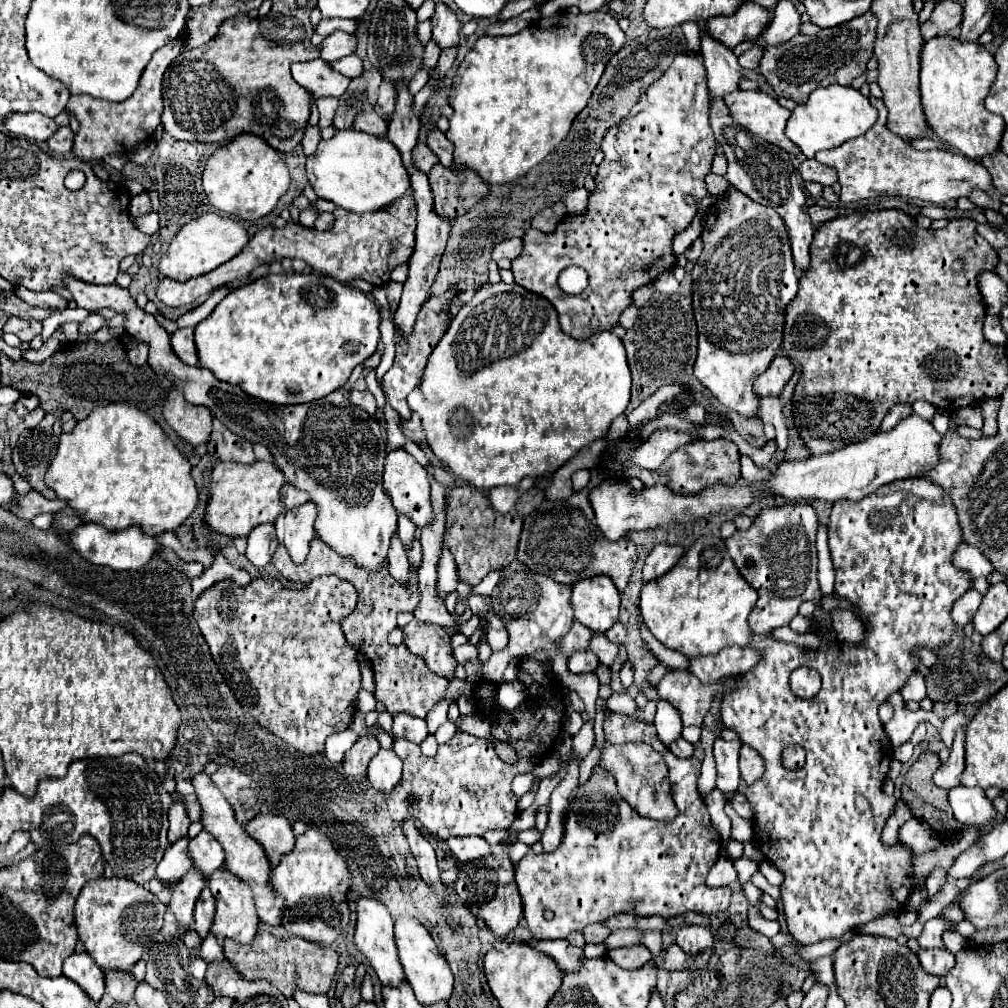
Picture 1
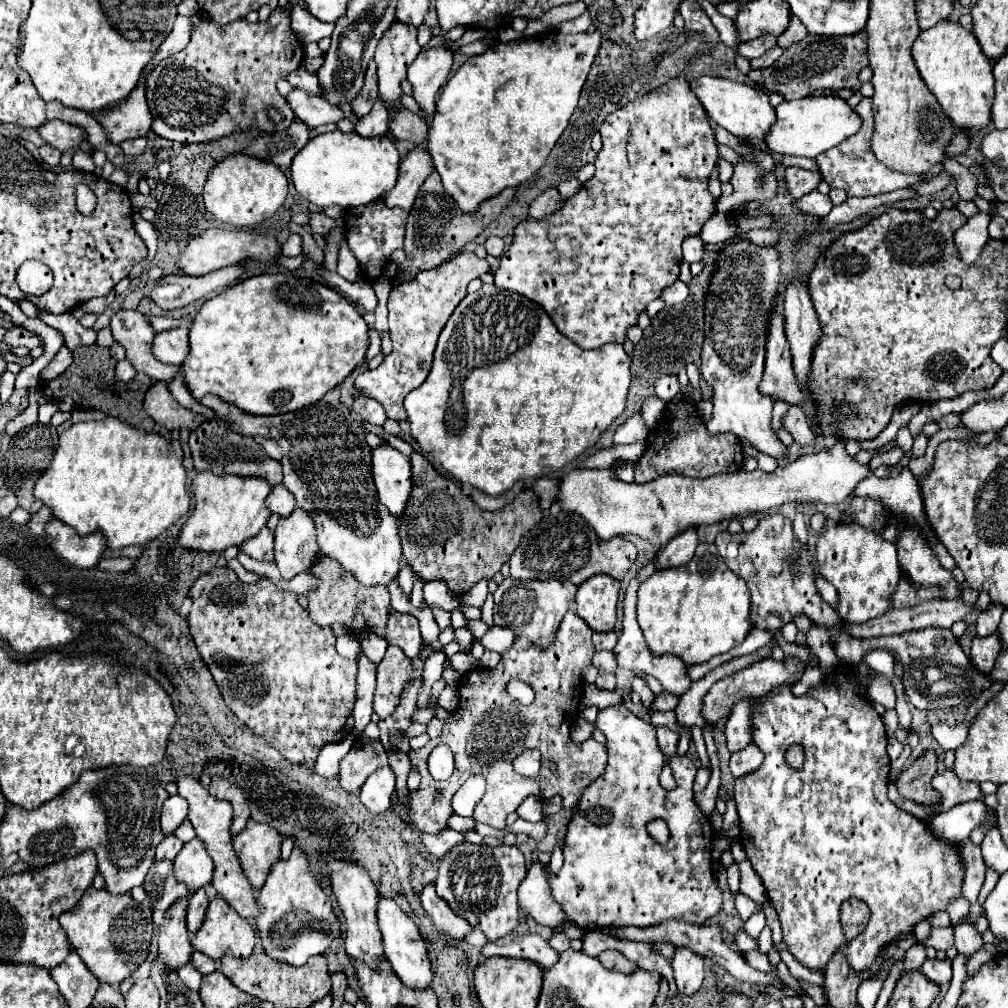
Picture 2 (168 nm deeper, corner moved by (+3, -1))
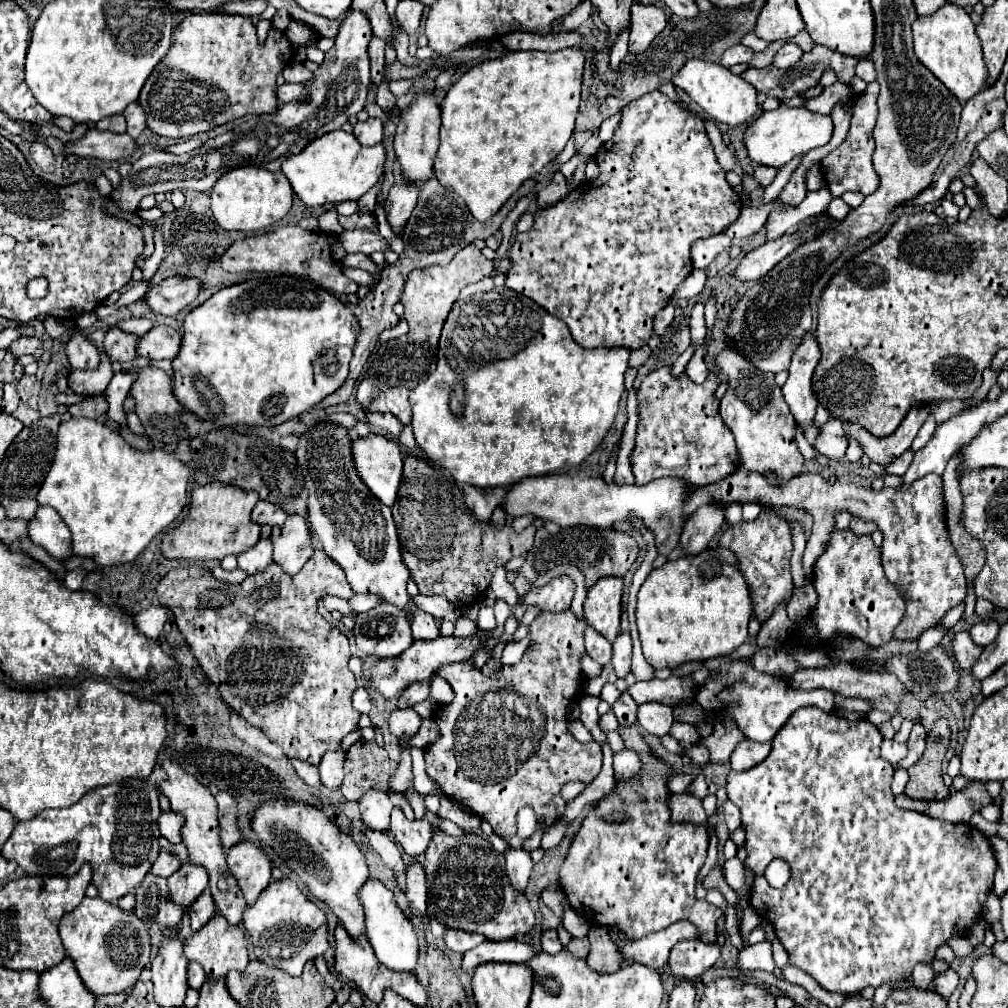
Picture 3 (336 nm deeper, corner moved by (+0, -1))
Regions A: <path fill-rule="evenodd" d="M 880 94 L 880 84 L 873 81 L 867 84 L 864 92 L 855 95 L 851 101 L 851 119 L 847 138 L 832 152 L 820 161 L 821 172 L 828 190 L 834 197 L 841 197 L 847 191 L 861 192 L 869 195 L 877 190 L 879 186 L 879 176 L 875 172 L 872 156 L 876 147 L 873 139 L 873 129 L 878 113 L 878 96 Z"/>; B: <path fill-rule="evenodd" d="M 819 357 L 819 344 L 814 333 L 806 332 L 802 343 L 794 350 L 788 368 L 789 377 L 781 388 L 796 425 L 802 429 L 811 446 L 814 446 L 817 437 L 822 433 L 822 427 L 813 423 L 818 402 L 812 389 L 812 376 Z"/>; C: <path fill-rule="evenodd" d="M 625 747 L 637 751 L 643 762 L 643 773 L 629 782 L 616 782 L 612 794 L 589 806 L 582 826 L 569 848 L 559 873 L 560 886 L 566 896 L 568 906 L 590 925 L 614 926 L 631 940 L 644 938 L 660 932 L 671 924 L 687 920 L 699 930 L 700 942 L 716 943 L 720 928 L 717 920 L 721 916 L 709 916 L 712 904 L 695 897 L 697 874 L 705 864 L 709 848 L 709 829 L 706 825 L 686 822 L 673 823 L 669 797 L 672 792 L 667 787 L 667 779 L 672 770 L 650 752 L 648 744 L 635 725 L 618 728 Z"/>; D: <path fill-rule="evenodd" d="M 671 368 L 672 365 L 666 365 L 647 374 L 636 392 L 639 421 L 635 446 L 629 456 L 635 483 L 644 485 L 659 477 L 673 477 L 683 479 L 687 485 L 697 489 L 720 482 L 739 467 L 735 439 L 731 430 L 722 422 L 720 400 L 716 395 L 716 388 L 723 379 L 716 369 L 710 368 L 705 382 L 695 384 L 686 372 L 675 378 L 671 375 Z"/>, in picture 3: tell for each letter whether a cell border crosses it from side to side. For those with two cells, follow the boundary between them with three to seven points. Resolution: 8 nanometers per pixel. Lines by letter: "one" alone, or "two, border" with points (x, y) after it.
A: one
B: one
C: one
D: one

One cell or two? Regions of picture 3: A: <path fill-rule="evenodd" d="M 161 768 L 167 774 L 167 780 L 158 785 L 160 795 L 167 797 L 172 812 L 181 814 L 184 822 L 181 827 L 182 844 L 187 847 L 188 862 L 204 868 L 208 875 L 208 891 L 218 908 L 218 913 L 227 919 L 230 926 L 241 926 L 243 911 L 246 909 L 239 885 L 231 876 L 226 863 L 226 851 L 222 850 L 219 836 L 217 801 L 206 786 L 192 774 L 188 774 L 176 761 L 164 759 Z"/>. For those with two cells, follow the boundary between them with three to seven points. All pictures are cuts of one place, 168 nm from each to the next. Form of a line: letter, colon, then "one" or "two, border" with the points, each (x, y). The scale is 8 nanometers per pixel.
A: one

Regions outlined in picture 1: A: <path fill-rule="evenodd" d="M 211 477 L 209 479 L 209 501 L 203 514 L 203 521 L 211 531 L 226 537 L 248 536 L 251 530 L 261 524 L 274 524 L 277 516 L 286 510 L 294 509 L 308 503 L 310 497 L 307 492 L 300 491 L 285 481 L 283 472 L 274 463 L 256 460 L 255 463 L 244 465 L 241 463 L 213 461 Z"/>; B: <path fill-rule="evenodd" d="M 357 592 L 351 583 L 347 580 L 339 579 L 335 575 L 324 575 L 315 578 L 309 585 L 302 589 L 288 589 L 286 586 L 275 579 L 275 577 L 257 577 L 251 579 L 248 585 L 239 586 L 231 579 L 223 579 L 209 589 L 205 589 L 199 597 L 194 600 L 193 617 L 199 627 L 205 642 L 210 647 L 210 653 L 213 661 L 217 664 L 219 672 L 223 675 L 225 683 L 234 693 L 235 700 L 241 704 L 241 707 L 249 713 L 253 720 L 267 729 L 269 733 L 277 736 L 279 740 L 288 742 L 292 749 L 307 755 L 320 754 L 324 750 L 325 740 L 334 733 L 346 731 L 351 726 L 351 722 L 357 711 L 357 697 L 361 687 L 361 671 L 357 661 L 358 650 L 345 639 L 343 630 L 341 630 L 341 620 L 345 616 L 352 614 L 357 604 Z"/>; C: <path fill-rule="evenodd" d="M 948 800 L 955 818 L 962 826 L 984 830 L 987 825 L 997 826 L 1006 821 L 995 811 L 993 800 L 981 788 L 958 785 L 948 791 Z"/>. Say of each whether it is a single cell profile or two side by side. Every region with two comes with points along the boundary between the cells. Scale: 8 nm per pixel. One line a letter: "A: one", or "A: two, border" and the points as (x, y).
A: two, border (286, 482), (279, 489), (280, 501), (286, 509)
B: one
C: one

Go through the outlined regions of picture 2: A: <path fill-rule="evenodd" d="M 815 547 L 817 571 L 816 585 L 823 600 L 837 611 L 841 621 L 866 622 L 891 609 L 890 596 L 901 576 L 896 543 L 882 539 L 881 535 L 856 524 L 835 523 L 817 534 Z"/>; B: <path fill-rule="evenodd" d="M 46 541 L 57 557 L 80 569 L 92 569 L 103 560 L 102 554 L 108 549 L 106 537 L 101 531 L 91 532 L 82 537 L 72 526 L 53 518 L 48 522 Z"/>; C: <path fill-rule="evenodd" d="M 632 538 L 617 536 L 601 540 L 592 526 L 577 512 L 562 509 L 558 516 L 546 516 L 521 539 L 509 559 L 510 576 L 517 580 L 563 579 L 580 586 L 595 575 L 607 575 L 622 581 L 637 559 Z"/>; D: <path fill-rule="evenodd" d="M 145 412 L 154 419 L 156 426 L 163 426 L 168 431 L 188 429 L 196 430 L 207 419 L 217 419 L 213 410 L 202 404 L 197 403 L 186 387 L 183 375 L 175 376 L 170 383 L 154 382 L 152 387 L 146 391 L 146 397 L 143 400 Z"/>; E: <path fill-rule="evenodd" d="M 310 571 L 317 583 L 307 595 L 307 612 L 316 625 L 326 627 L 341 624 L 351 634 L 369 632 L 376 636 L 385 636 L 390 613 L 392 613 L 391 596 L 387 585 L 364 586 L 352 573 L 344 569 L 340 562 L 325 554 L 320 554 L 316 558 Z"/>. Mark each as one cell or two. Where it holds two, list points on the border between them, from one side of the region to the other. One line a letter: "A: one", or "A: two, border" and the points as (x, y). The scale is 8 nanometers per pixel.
A: two, border (818, 573), (836, 590), (838, 596), (836, 609)
B: one
C: one
D: two, border (168, 383), (167, 385), (172, 395), (182, 405), (201, 413), (206, 419)
E: one

